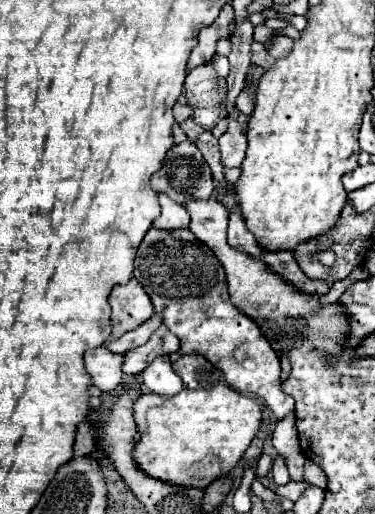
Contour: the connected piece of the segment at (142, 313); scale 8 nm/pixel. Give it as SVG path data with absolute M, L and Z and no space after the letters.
M131 278L125 286L115 286L109 294L109 304L113 308L113 338L123 336L153 316L153 304L135 278Z

